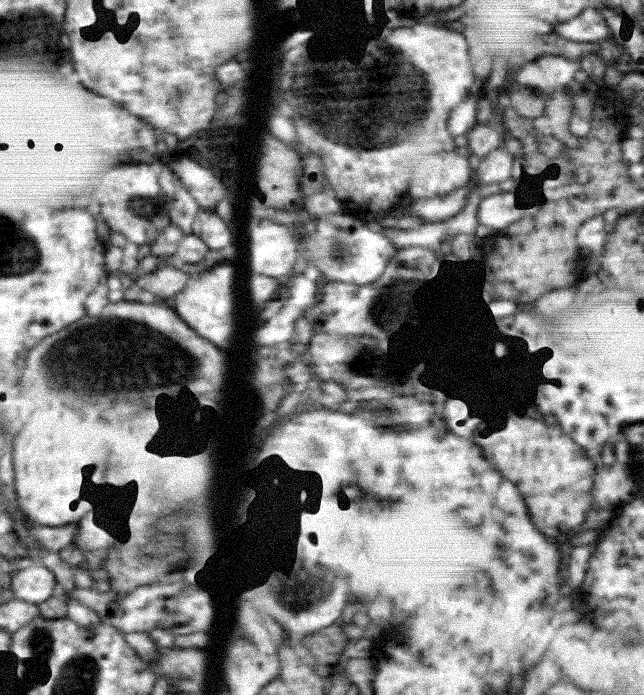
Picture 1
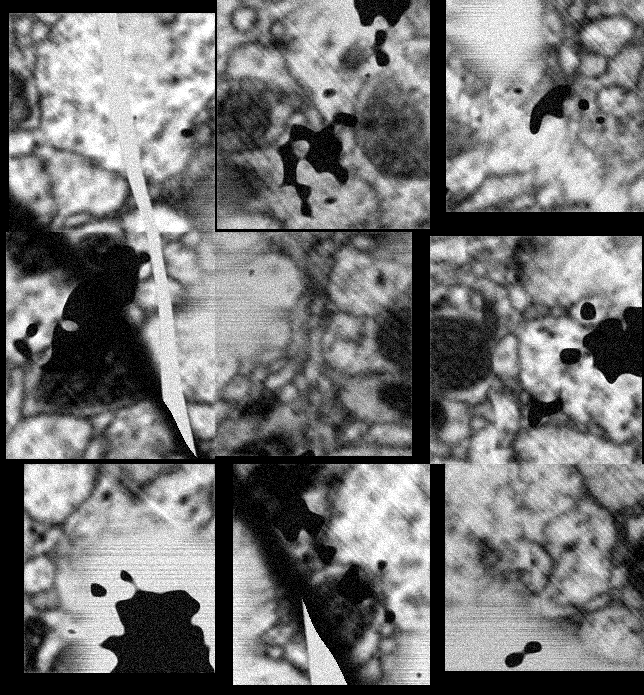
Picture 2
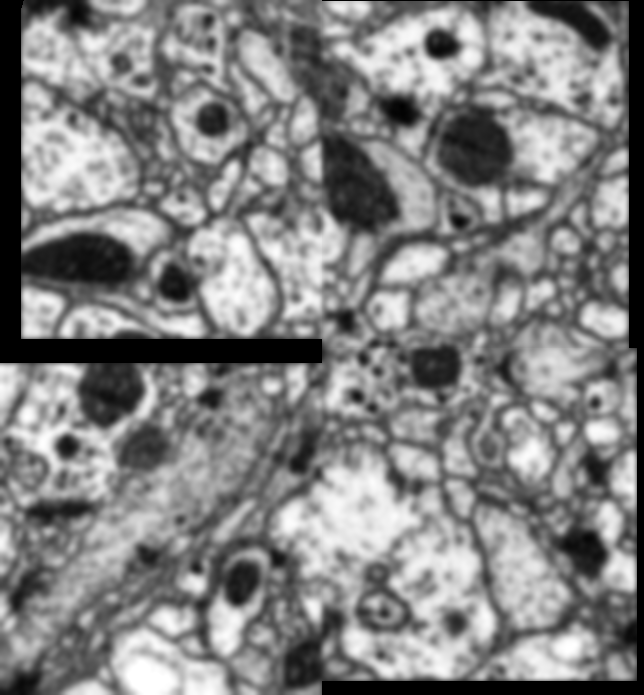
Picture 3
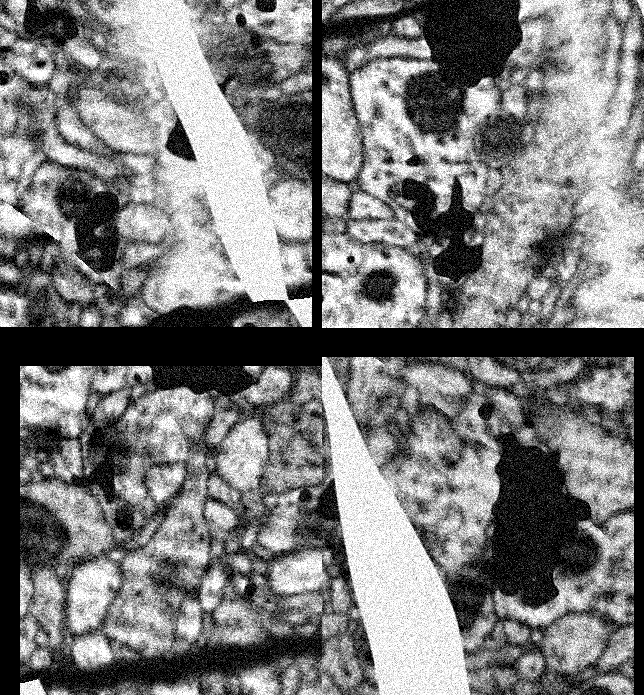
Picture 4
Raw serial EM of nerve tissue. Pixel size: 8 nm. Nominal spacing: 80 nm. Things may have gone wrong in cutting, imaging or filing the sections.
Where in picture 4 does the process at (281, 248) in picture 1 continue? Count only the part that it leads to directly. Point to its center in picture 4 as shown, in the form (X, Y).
(293, 209)

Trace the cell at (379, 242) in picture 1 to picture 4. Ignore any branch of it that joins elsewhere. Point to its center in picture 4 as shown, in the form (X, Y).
(92, 656)

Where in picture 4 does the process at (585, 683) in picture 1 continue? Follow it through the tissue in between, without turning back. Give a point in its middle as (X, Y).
(576, 642)

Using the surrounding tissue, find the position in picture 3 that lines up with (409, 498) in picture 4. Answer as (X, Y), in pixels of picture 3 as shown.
(310, 543)

